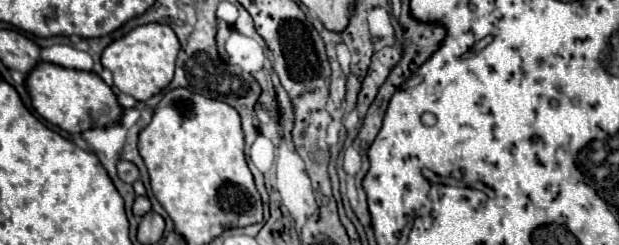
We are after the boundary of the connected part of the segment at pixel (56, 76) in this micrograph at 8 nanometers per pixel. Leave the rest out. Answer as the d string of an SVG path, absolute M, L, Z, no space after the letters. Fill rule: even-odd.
M39 62L27 74L27 92L31 96L33 108L51 124L67 130L71 134L79 134L89 128L103 128L109 124L117 124L121 120L121 106L113 94L113 90L95 74L83 70L69 70L51 62Z

